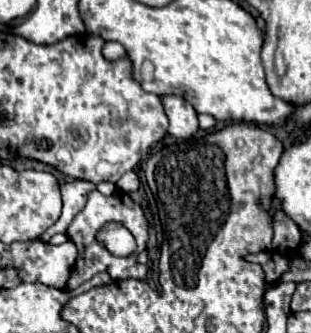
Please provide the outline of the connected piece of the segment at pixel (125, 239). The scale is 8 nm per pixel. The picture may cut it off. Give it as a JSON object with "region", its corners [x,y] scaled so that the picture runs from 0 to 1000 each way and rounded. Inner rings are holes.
{"region":[[[341,670],[309,700],[309,724],[360,766],[379,766],[379,772],[405,772],[437,754],[437,724],[392,670]]]}

